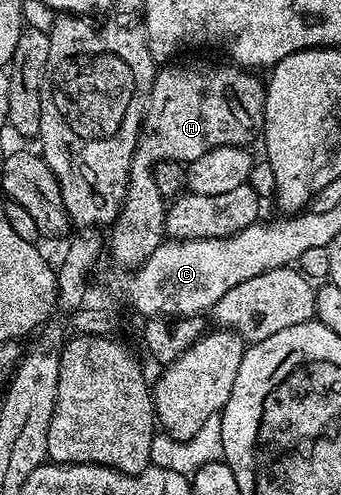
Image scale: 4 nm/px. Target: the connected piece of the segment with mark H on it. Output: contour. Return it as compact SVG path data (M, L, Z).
M201 62L198 66L173 66L165 64L154 73L149 102L145 106L145 119L141 122L141 135L137 138L137 150L133 161L138 167L152 168L159 161L177 161L188 164L203 152L220 146L248 147L253 137L262 133L265 124L266 83L256 78L256 73L236 64L212 66Z

